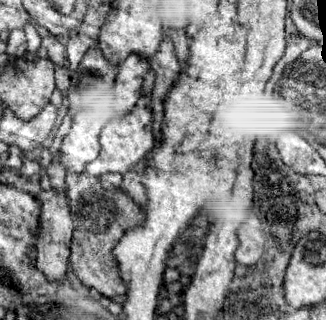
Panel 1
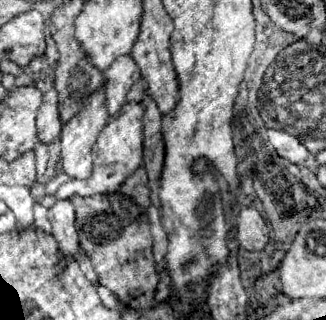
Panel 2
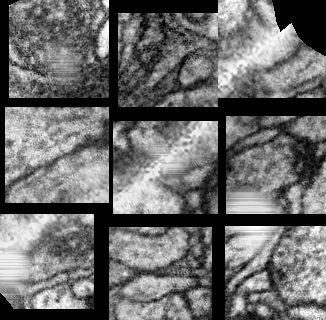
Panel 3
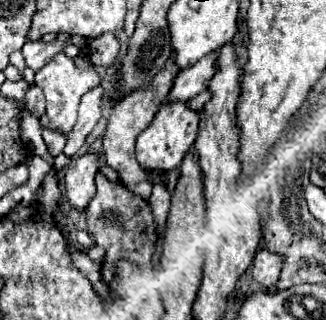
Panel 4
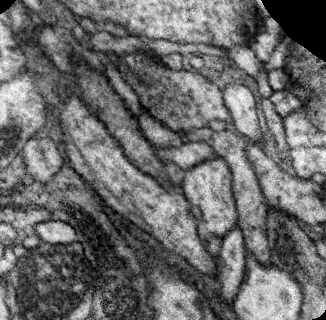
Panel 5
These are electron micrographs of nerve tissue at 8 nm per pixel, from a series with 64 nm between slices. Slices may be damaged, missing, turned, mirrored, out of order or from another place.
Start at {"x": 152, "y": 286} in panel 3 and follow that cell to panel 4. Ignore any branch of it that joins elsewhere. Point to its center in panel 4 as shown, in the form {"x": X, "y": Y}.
{"x": 90, "y": 105}

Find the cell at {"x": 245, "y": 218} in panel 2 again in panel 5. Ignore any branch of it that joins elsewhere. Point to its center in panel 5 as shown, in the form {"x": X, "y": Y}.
{"x": 41, "y": 161}

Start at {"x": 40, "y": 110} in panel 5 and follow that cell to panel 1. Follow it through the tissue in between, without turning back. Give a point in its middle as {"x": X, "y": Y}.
{"x": 308, "y": 280}

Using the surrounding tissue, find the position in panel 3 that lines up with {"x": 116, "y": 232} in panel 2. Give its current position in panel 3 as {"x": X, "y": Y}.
{"x": 248, "y": 187}

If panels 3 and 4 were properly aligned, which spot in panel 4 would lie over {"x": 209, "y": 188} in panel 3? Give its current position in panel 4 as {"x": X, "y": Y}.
{"x": 142, "y": 207}

